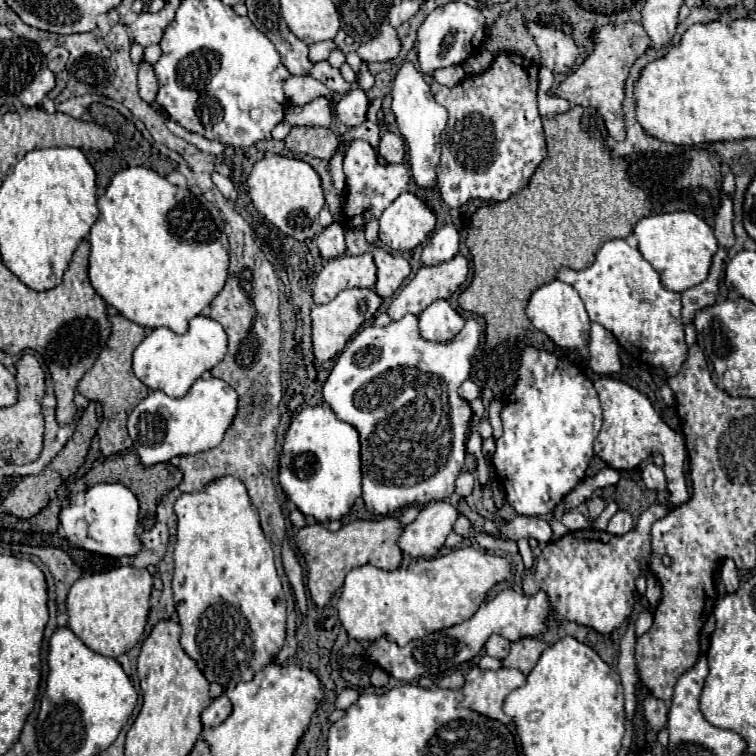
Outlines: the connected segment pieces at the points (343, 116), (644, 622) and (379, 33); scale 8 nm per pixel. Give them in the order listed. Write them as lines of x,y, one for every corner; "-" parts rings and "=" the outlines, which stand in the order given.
352,89
338,99
334,109
336,109
336,117
340,119
340,123
344,123
346,127
356,127
364,123
368,105
370,103
368,103
366,93
362,89
=
644,607
636,619
636,637
644,635
650,629
650,625
652,625
652,615
650,615
650,609
=
386,19
376,29
374,35
370,35
366,41
360,43
356,53
360,55
360,59
372,63
372,61
390,61
398,55
398,51
400,51
400,41
398,41
396,29

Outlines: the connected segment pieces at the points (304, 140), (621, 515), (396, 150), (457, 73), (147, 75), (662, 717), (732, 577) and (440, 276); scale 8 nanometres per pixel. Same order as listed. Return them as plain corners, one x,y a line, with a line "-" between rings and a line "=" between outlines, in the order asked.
292,127
284,143
292,153
304,153
318,159
330,159
336,153
338,137
330,129
=
618,511
606,527
606,531
612,535
626,535
632,529
634,529
634,521
632,521
632,515
628,511
=
386,131
380,137
380,147
378,153
388,161
388,163
402,163
404,159
404,139
396,133
=
454,65
454,67
446,67
446,69
440,69
434,73
434,81
438,81
440,85
444,87
456,87
456,83
462,83
464,81
464,71
460,65
=
144,61
144,63
140,65
140,69
138,69
138,87
140,87
140,97
142,97
146,103
154,103
158,85
156,85
154,69
152,69
152,65
148,65
146,61
=
646,695
646,699
644,699
642,705
644,705
646,721
648,721
648,725
654,731
658,731
660,727
666,725
666,711
668,711
668,707
666,707
666,703
662,699
658,699
654,695
=
732,559
724,561
722,571
720,571
720,579
722,579
722,585
724,585
726,593
734,593
738,589
738,569
736,569
=
456,255
454,259
434,265
434,267
420,267
418,273
408,281
408,285
390,301
386,313
390,315
392,321
402,319
404,315
420,315
426,307
430,307
436,299
450,299
452,293
466,281
468,275
468,261
462,255

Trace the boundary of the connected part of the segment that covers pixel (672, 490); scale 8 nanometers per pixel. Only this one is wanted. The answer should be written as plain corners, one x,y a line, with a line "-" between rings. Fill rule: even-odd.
600,377
594,381
594,389
600,395
602,411
604,411
604,425
600,435
594,441
594,453
612,469
616,471
630,471
644,463
652,453
660,453
664,459
663,471
667,481
668,501
678,507
688,501
688,489
684,479
686,447
683,434
672,431
656,413
652,403
646,395
636,391
634,387
612,379

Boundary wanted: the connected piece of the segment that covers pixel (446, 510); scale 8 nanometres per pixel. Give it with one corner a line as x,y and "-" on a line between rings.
446,501
422,507
418,517
404,527
398,543
404,557
434,557
452,531
458,511

